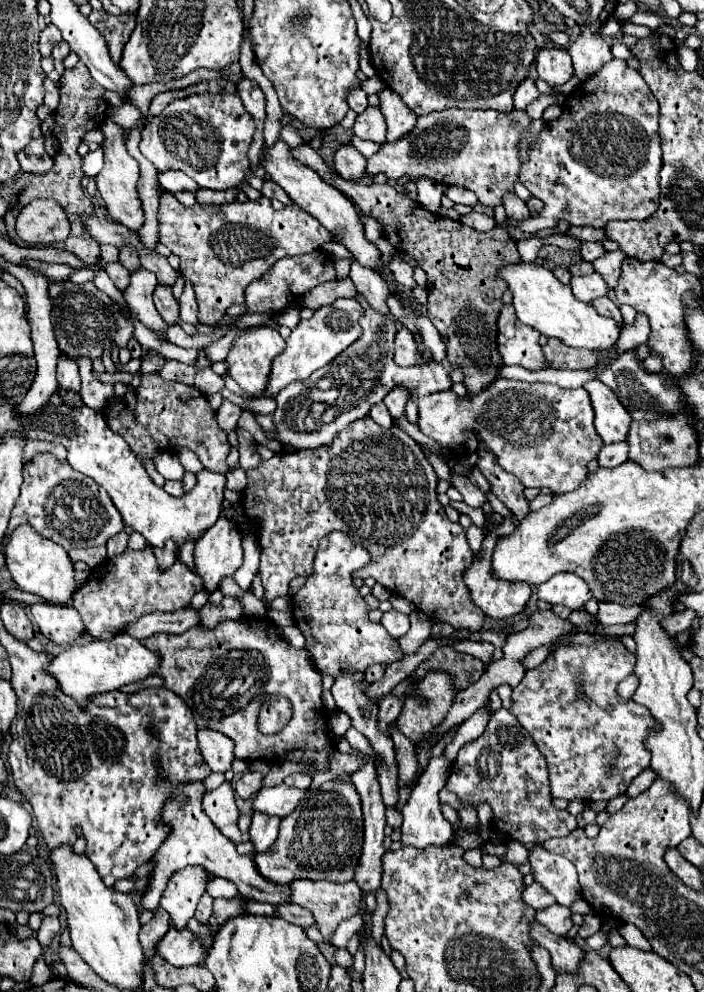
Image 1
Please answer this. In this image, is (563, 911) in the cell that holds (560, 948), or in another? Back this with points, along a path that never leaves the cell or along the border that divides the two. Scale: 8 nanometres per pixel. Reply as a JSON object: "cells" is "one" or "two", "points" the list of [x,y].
{"cells":"two","points":[[536,921],[539,922],[539,924],[542,925],[542,927],[545,927],[549,932],[552,932],[555,936],[567,939]]}

